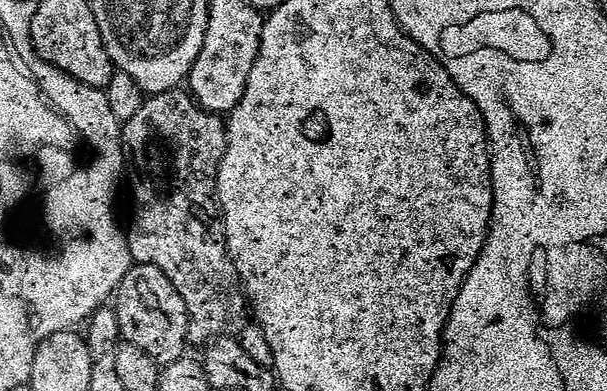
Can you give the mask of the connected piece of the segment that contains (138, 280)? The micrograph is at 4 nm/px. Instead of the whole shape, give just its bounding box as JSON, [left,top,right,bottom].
[113,263,189,365]

